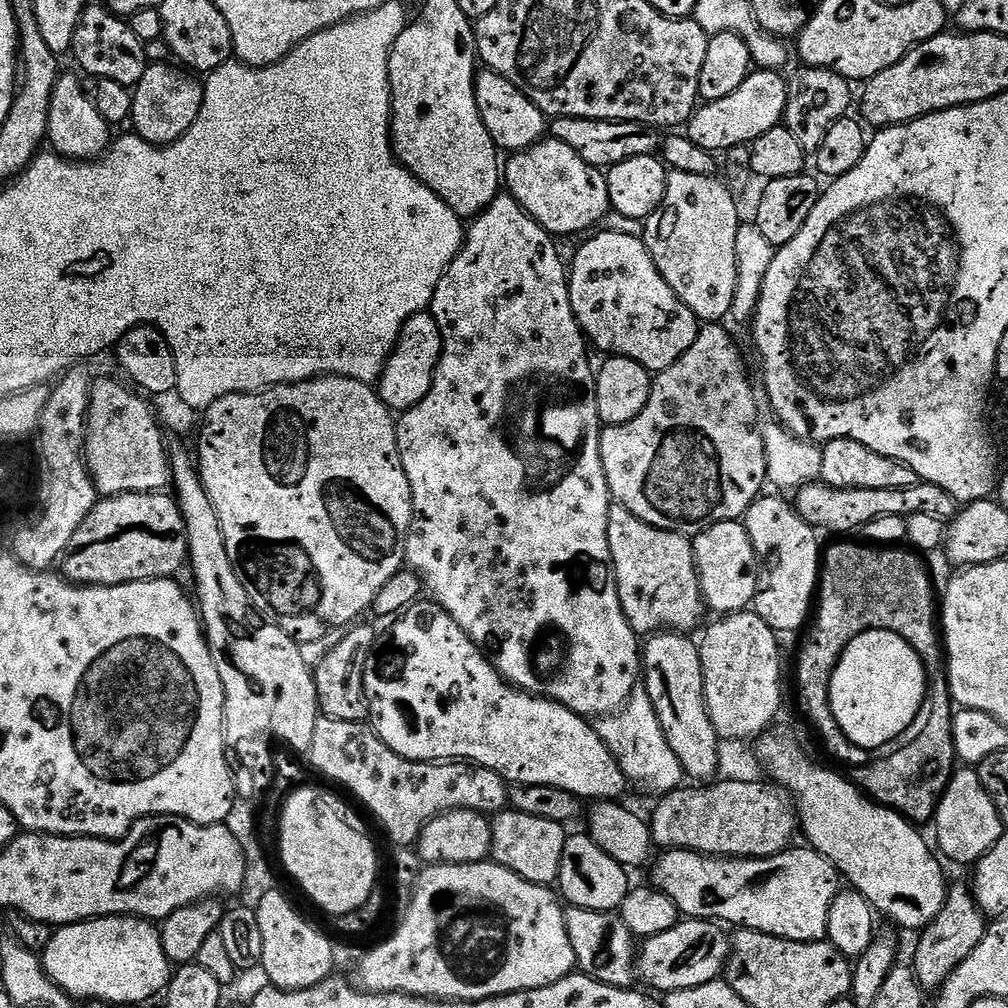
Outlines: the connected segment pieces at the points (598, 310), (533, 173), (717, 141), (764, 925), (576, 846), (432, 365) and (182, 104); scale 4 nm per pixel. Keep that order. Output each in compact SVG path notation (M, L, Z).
M600 230L585 240L567 273L570 306L591 347L630 358L653 374L674 366L694 346L701 321L670 290L641 237Z
M545 138L526 150L511 153L507 159L502 168L507 195L513 196L522 210L551 236L588 234L603 225L612 207L607 175L582 162L566 142Z
M756 70L748 75L746 82L742 82L742 86L738 86L738 90L734 90L734 94L729 94L727 98L701 103L688 119L686 125L688 139L694 142L694 146L702 146L702 150L713 154L723 154L734 146L743 144L750 146L755 140L762 138L762 134L766 134L766 130L781 127L784 111L788 105L788 80L782 77L780 72Z
M810 846L796 847L789 847L777 856L764 856L761 860L706 856L702 852L674 848L655 857L651 865L653 868L650 884L675 902L681 917L690 920L736 924L740 928L765 932L783 940L803 944L811 940L822 940L828 934L830 902L834 902L836 893L841 891L842 877L825 856L818 855Z
M569 835L566 846L562 850L558 892L571 907L615 913L630 891L628 876L630 876L629 869L614 858L610 858L610 854L606 854L602 846L594 843L591 836Z
M431 311L419 312L417 316L410 318L390 358L384 363L384 372L378 381L380 401L396 414L409 412L411 408L418 406L418 402L422 402L422 398L430 394L441 354L442 334Z
M172 62L149 63L142 82L136 84L132 93L130 124L136 127L135 135L157 146L172 144L194 126L198 110L202 110L203 97L203 83L191 71Z

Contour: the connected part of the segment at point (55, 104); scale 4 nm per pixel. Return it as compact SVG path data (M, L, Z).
M62 74L54 86L54 98L50 98L46 140L57 156L77 162L91 162L99 160L108 151L113 139L113 129L106 118L102 118L98 106L94 106L89 98L85 81L79 75L76 76Z

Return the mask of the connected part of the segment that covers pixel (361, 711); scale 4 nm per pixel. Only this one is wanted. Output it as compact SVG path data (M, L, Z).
M364 623L349 627L342 642L338 642L338 646L334 646L334 650L330 650L330 654L326 654L326 658L322 658L322 663L314 670L321 713L342 722L364 722L369 719L364 671L368 656L378 643L378 632Z

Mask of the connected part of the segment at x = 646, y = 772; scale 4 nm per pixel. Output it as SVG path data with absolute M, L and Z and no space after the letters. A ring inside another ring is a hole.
M642 686L633 689L628 703L619 712L601 717L594 727L604 744L611 750L624 776L633 785L642 784L650 790L656 790L658 794L672 792L683 785L686 777L681 762L666 742L653 703Z

